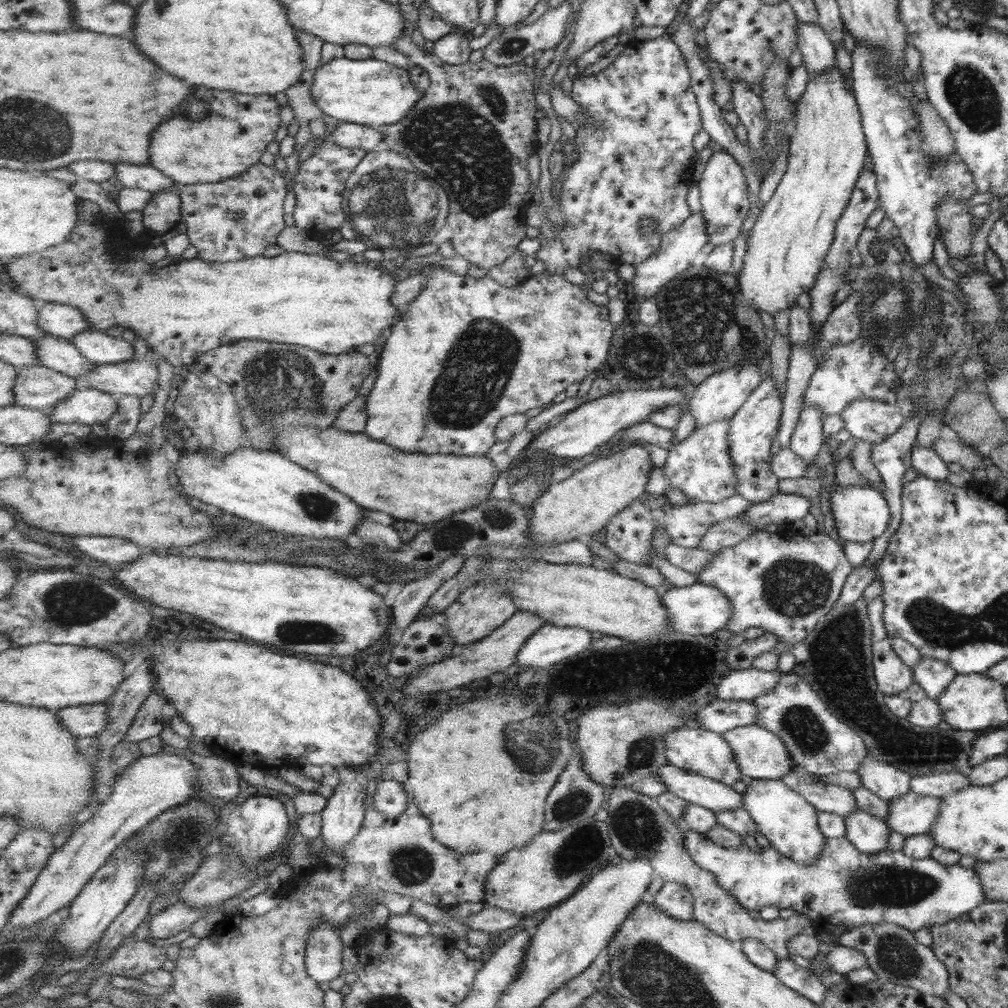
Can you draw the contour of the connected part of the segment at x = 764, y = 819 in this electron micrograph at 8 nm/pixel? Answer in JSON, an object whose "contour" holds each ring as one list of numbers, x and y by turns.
{"contour":[[753,779,743,792,743,809,755,821,755,829,768,840,768,844,779,854,797,862,799,866,809,866,815,862,823,850,825,836,817,827,817,813,801,795,787,788,779,779]]}

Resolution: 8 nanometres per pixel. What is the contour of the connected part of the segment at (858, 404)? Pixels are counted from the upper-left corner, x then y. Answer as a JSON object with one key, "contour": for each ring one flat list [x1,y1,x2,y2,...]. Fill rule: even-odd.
{"contour":[[863,398,851,400,839,415,850,436,869,444,877,444,886,435,893,434,904,421,892,401,875,402]]}

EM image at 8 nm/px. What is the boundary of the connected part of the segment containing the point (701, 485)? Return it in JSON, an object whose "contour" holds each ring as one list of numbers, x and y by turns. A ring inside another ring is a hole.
{"contour":[[730,418,713,421,709,425,695,427,690,435,683,439,675,450,670,450,667,454,665,464,661,467,665,480,670,487,679,487,688,497,689,501,699,502,721,502,737,494,734,473,734,462,730,457,730,443,727,442,727,434,730,432]]}

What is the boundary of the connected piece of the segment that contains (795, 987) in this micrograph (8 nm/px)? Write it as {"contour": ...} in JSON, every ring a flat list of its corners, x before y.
{"contour":[[777,958,776,968,771,974,783,986,801,994,815,1005,819,1006,824,1002,827,990,821,984,819,975,813,974,811,970,795,966,790,959]]}

